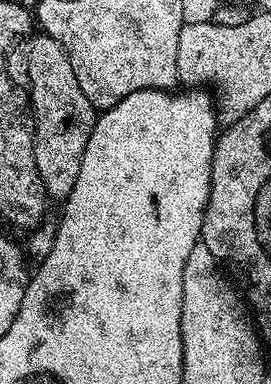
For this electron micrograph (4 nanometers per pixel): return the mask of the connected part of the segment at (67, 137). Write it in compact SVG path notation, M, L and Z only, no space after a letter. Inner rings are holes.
M39 34L29 46L27 82L27 98L34 116L35 164L46 195L52 201L64 202L79 178L83 152L97 122L98 111L79 85L66 50L49 35Z

